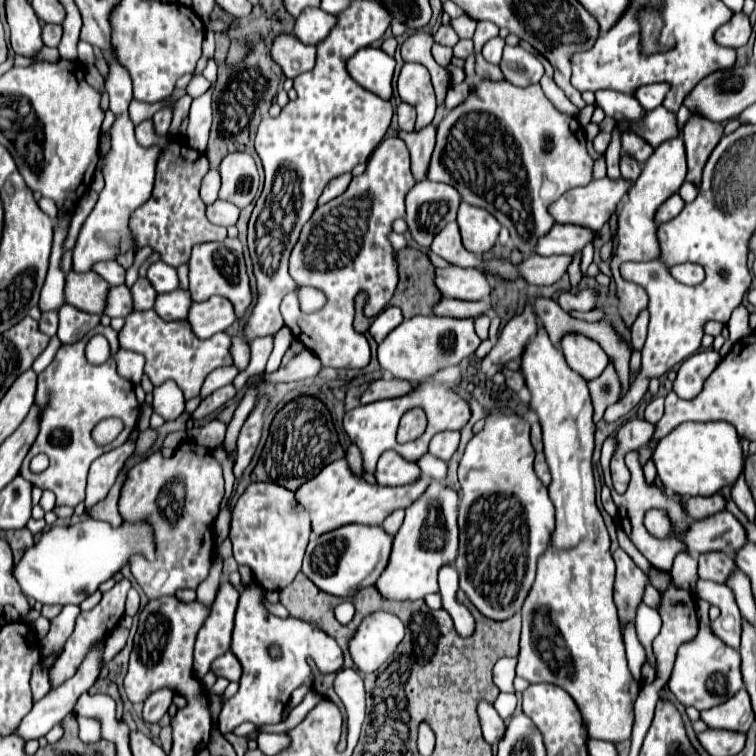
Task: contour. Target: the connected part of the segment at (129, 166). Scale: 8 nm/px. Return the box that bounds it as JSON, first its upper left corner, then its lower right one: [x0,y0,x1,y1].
[73,58,159,272]

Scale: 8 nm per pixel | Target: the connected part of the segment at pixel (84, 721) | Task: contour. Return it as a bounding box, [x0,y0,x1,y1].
[79,718,101,742]

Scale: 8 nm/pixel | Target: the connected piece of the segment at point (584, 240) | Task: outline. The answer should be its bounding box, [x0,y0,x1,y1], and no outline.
[537,224,597,256]

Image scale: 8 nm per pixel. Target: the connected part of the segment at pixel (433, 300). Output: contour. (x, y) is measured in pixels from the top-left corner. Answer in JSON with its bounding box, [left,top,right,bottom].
[391,248,443,318]

